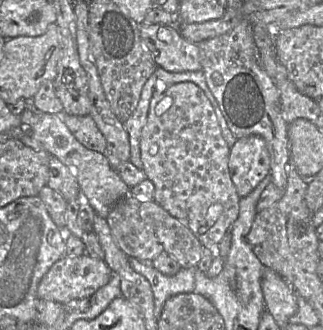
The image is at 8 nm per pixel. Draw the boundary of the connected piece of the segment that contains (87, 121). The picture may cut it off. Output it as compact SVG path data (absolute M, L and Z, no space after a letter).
M61 115L75 138L86 148L105 154L106 140L90 115Z

